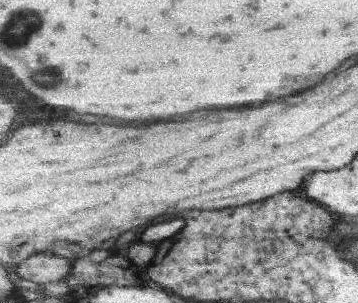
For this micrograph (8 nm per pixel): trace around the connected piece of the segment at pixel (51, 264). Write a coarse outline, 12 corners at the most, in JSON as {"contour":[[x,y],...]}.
{"contour":[[34,254],[17,275],[37,284],[66,280],[74,260]]}

